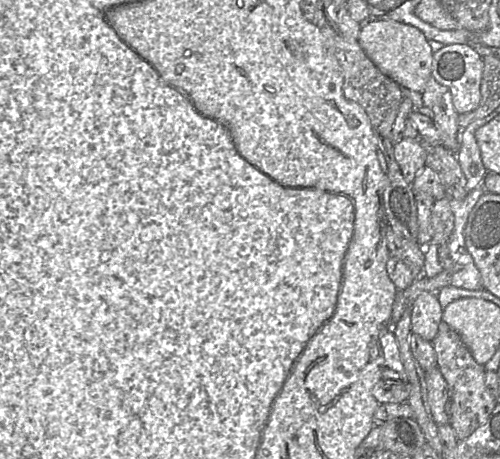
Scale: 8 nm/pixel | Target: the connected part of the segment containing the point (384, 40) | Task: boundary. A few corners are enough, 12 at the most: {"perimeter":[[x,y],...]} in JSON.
{"perimeter":[[393,20],[362,24],[358,43],[404,90],[423,92],[434,51]]}

